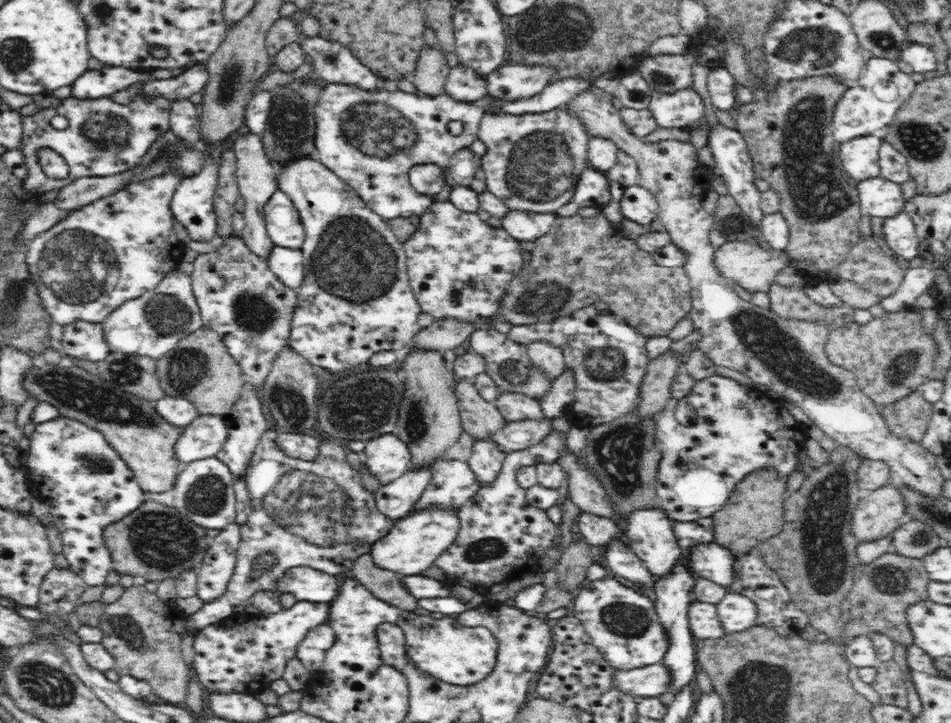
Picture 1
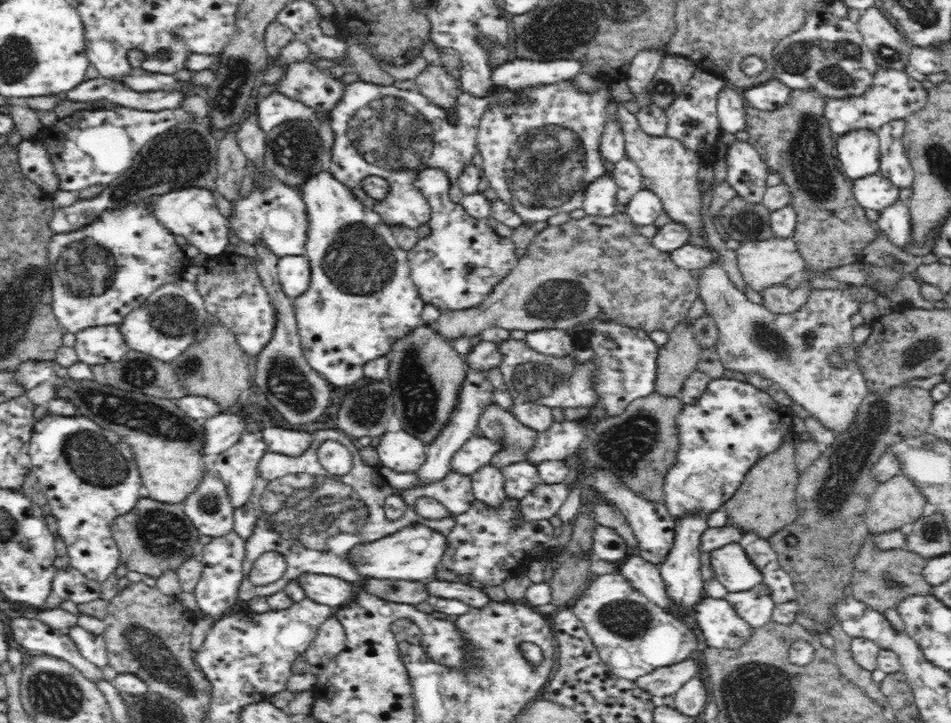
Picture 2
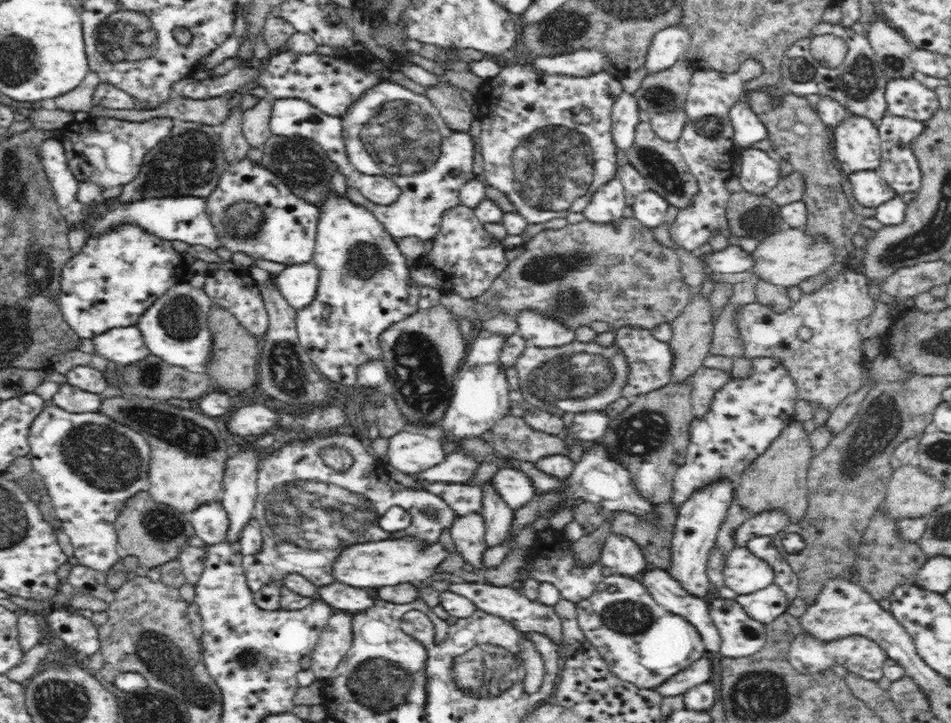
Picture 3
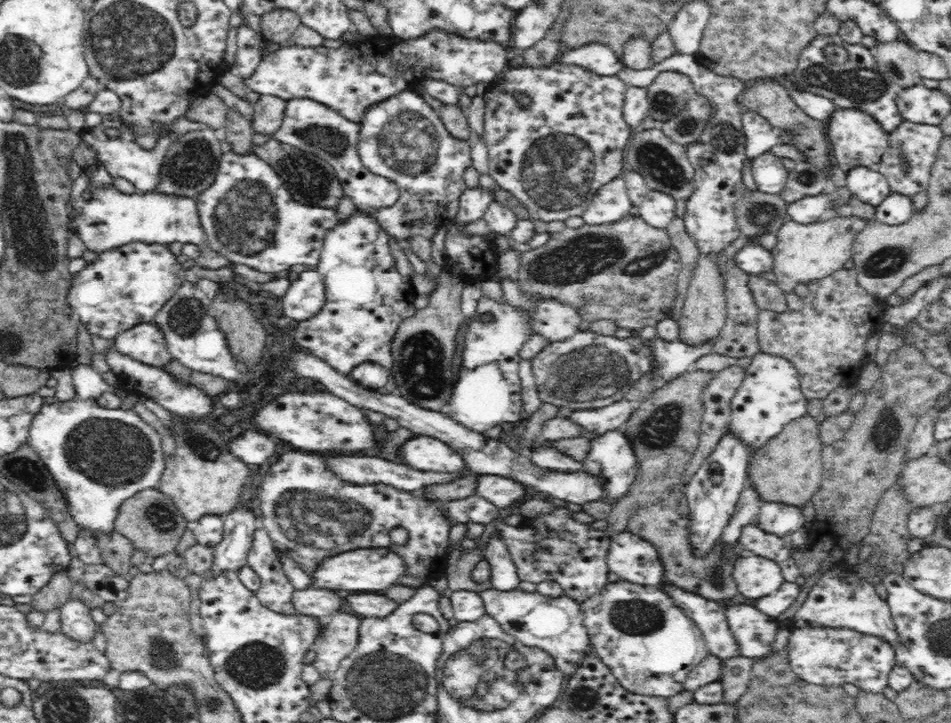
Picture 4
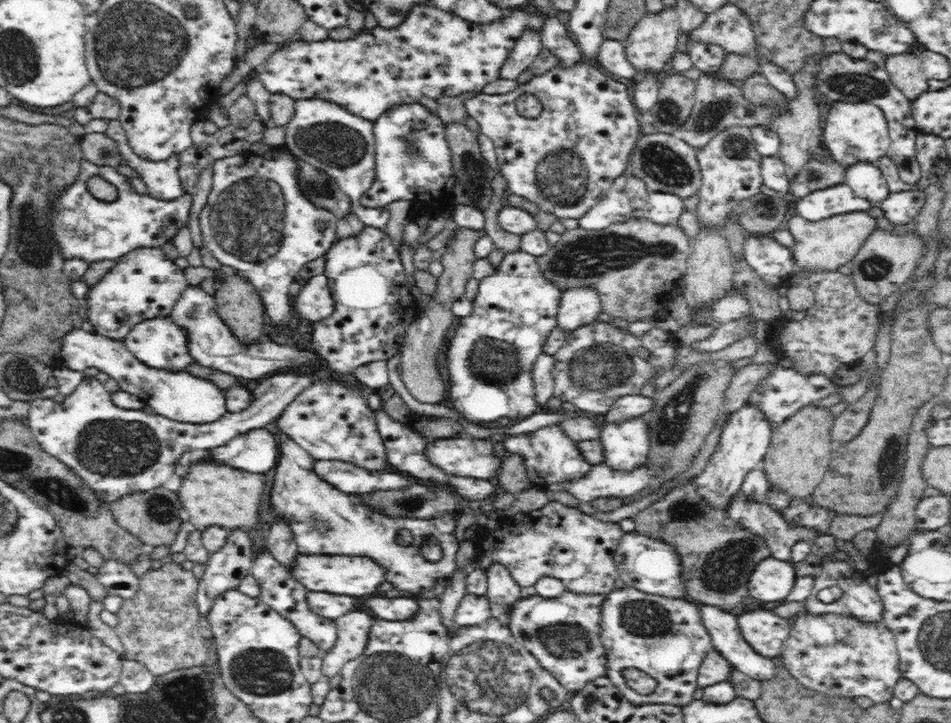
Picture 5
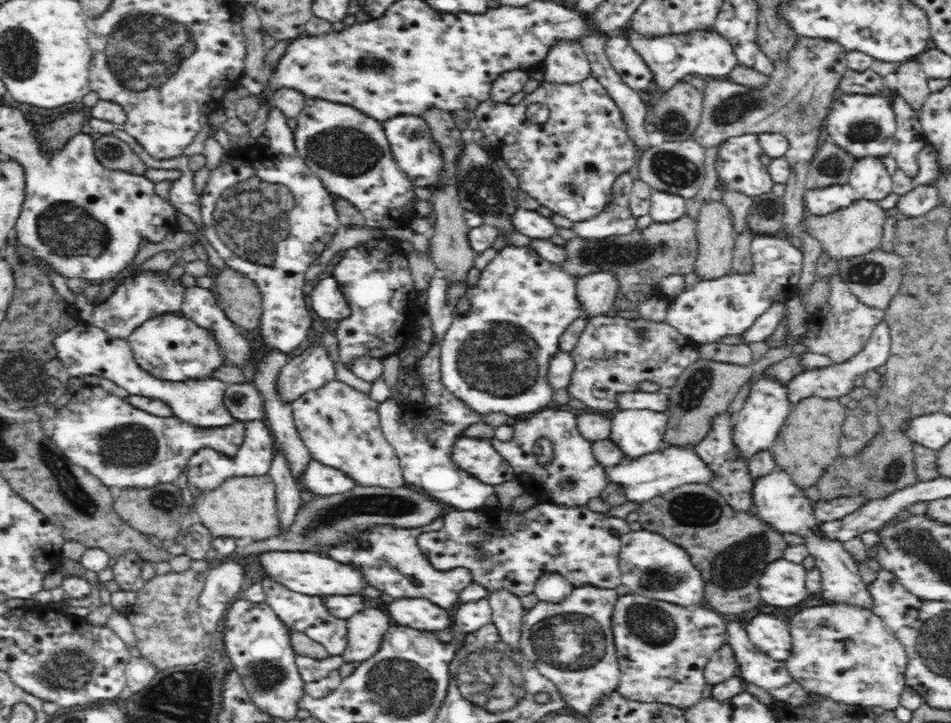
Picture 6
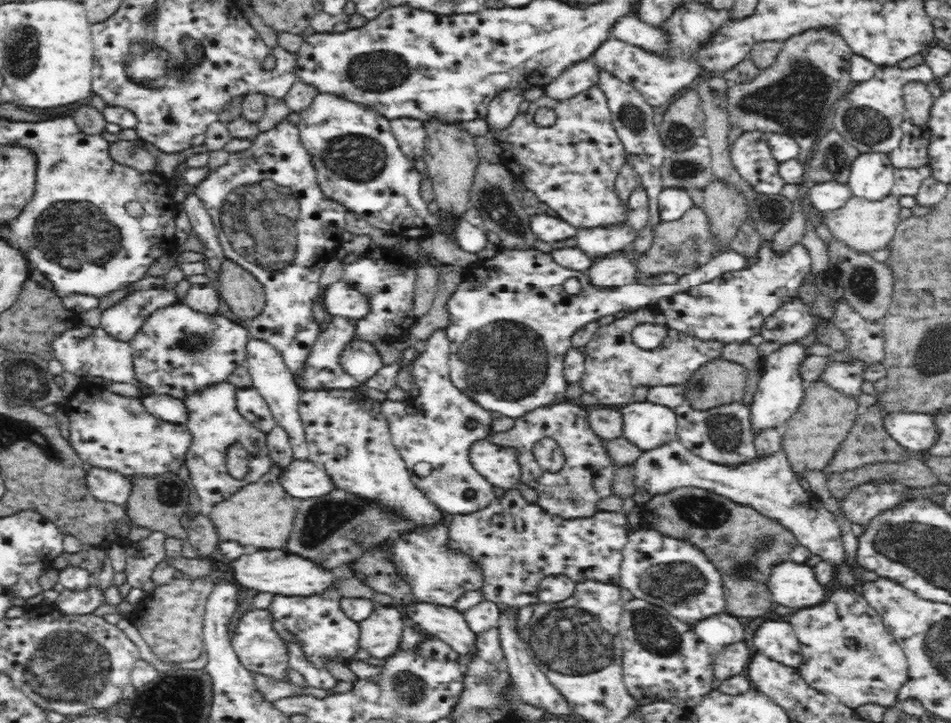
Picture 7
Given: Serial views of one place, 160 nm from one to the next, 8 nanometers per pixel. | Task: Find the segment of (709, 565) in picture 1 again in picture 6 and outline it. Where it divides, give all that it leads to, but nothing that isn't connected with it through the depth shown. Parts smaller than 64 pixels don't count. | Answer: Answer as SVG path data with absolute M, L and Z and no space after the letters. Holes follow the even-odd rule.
M776 560L765 567L759 580L759 596L772 606L792 608L810 598L806 568L791 561Z

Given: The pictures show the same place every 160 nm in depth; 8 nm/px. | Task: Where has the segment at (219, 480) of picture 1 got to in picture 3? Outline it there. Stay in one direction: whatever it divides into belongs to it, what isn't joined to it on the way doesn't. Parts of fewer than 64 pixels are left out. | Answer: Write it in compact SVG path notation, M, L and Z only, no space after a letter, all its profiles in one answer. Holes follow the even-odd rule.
M220 502L202 506L198 511L183 516L193 528L194 535L198 535L207 547L225 542L229 521Z

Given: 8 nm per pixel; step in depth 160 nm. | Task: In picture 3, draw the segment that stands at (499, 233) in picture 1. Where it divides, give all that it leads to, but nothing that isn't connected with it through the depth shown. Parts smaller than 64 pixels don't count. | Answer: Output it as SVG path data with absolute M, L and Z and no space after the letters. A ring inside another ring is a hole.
M462 204L443 216L440 232L432 240L432 249L418 260L411 271L417 286L427 286L442 292L456 291L464 298L476 298L492 287L494 280L508 266L504 245L484 229L474 211Z

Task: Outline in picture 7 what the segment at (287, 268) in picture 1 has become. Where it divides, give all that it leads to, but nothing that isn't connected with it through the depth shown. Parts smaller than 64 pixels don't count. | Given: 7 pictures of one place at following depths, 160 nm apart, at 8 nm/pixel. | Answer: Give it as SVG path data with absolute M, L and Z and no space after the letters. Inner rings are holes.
M345 281L330 284L320 297L330 316L344 316L358 320L369 317L372 312L372 303L368 295L348 285Z

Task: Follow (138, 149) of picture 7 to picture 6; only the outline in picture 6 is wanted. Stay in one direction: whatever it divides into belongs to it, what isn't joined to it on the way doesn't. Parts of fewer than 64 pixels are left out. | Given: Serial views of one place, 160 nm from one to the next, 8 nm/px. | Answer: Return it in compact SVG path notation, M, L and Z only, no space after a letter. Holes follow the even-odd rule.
M112 134L104 135L95 141L95 155L104 167L109 169L141 175L146 174L149 167L126 142Z

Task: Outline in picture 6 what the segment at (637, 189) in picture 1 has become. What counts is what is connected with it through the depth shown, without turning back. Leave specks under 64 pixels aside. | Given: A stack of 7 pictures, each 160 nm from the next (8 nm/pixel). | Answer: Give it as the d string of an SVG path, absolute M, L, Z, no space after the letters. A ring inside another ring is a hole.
M649 191L648 199L652 201L650 216L656 223L669 223L678 220L686 212L686 199L676 193Z

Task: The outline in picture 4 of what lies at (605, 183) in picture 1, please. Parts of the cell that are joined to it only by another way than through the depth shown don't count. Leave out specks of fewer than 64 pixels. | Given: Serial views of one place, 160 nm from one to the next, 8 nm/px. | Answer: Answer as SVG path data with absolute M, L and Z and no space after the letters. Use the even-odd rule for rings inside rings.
M618 178L609 186L597 190L582 217L590 226L610 224L631 216L632 206L626 183Z

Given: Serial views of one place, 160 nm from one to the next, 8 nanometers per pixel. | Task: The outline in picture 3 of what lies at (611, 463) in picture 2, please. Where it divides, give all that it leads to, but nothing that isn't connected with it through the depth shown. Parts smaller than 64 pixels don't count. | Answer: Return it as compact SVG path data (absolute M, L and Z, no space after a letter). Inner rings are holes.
M689 379L681 382L670 382L666 386L653 390L652 392L639 394L630 400L630 404L620 414L618 414L618 416L612 418L606 434L604 434L601 440L598 440L602 441L609 449L611 449L612 456L615 457L616 460L619 460L622 464L628 467L628 471L630 471L633 475L633 484L635 485L638 495L640 495L642 499L648 500L648 503L652 504L652 506L664 503L665 501L671 499L673 496L673 479L675 478L675 472L679 470L680 465L686 462L688 444L691 443L691 424L694 422L694 419L696 419L691 396L692 387Z

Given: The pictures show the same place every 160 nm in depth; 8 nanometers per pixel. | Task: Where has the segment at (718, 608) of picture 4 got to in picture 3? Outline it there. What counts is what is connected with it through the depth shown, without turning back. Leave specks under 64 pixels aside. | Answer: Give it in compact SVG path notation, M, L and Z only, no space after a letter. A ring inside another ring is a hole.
M651 567L638 578L656 602L669 612L686 618L701 634L707 652L720 652L722 635L711 616L711 604L682 588L682 583L667 571Z

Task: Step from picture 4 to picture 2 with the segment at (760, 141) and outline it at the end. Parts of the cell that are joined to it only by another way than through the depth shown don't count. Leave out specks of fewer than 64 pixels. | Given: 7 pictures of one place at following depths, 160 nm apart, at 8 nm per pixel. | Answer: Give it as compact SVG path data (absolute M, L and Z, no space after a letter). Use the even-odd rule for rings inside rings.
M733 87L724 88L718 98L717 113L720 126L730 134L747 132L746 100L741 91Z

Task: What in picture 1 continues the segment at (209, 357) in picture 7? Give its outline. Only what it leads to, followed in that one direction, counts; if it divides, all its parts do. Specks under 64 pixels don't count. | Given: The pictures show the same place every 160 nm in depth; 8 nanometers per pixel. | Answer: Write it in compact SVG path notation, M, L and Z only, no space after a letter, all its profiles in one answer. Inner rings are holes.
M76 322L62 326L62 330L63 336L60 342L64 355L100 362L106 360L111 353L102 323Z

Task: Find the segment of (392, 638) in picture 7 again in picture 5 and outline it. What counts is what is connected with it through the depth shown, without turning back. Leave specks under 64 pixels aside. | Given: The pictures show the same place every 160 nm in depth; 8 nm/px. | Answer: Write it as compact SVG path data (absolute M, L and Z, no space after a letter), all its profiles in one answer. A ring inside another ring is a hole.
M350 612L336 621L338 640L332 650L324 654L322 660L322 676L318 682L310 685L310 692L314 704L322 704L324 697L330 690L330 678L339 674L342 667L352 660L357 660L368 648L368 640L375 616L366 612Z

